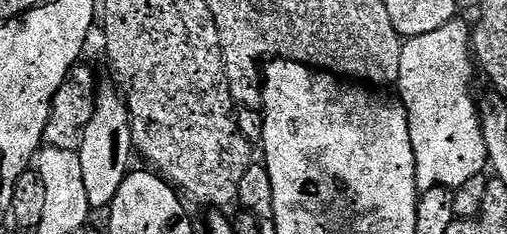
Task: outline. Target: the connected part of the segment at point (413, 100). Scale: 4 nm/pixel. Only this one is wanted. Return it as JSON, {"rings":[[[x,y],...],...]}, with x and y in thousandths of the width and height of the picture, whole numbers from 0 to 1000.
{"rings":[[[897,81],[866,115],[866,132],[850,132],[844,150],[809,158],[791,197],[787,338],[779,380],[787,402],[789,444],[799,457],[803,547],[811,560],[815,748],[824,812],[858,799],[897,812],[919,782],[921,765],[959,735],[964,667],[953,585],[945,432],[933,419],[933,295],[937,312],[929,124],[909,81]]]}

